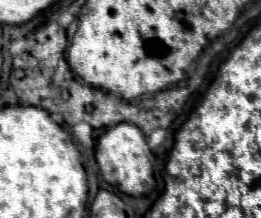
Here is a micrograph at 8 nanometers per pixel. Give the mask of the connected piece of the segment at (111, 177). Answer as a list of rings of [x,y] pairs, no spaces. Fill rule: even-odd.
[[[118,123],[100,135],[96,145],[96,161],[104,181],[126,195],[132,195],[132,197],[148,195],[156,187],[154,171],[152,171],[154,155],[146,145],[144,133],[132,123]]]

